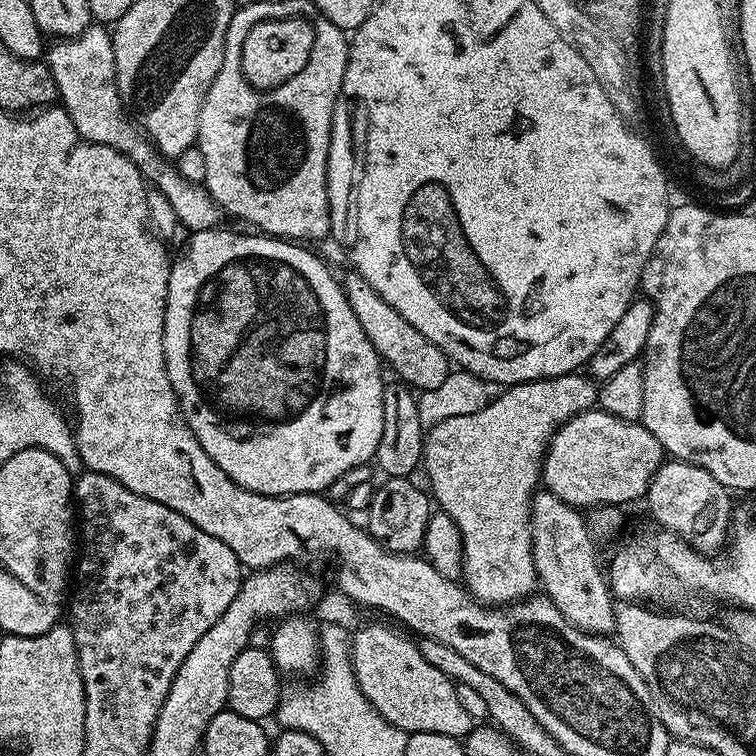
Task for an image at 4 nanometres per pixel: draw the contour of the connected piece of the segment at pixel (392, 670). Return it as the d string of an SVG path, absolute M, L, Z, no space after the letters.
M368 624L351 633L352 669L362 694L366 694L370 706L374 706L386 722L398 726L403 732L450 734L457 738L469 736L474 721L470 714L466 714L462 702L458 702L456 684L442 674L442 670L426 662L411 635L400 632L384 624Z

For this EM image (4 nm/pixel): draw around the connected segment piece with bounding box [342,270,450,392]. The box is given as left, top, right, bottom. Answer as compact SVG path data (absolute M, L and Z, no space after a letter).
M348 270L342 276L342 287L350 302L350 310L354 310L354 318L358 318L358 326L362 326L366 338L370 338L381 361L387 367L389 364L400 375L397 377L403 383L413 390L424 392L445 382L450 371L447 354L438 350L438 346L434 346L434 342L430 342L426 334L414 330L414 326L410 326L410 322L406 322L406 318L402 318L402 314L398 314L398 310L394 310L390 302L381 298L374 286L366 282L366 278L362 278L354 270Z

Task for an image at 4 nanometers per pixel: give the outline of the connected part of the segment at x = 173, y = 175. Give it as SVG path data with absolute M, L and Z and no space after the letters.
M94 22L85 32L71 40L57 39L53 44L56 45L47 49L46 63L56 83L59 103L70 122L74 122L74 130L80 135L80 139L88 140L92 144L110 146L121 152L130 162L134 162L145 181L166 194L174 214L178 214L181 229L188 228L189 233L194 233L221 227L220 207L218 202L214 202L208 189L203 184L195 184L182 178L175 163L161 156L156 145L141 131L137 121L130 115L116 85L111 31L105 25Z

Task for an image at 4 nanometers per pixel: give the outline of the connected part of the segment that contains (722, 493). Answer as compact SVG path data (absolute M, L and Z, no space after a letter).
M668 458L650 482L646 503L649 514L663 531L686 541L696 552L716 554L729 543L734 523L732 500L728 496L731 496L729 489L724 488L714 474L702 470L702 466Z

